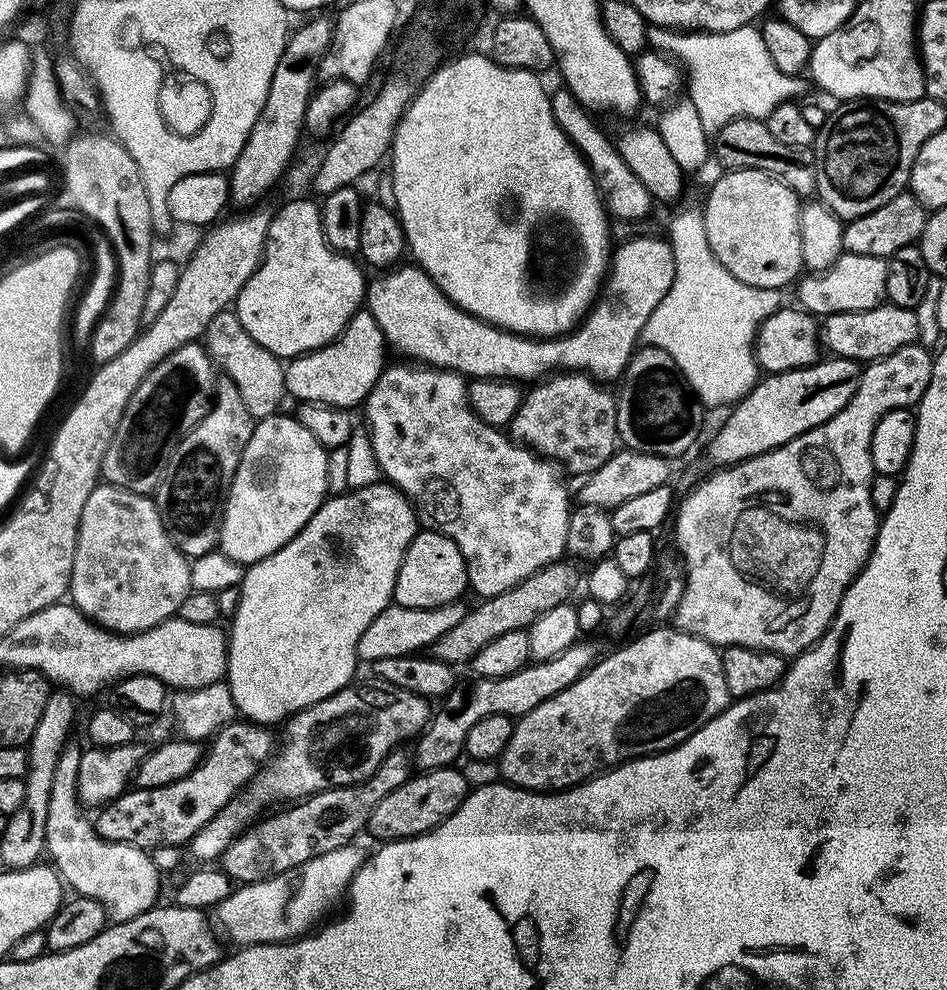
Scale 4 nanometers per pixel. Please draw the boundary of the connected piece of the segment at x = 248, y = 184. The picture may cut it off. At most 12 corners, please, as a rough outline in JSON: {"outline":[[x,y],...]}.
{"outline":[[316,14],[289,35],[230,169],[252,206],[284,176],[332,41]]}

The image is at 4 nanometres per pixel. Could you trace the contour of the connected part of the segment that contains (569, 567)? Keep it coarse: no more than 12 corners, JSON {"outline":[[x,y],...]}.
{"outline":[[561,558],[483,597],[432,644],[467,665],[482,646],[526,630],[573,599],[582,572]]}

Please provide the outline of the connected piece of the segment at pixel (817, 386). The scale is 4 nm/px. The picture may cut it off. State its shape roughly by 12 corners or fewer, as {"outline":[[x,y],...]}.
{"outline":[[855,360],[773,372],[708,444],[731,468],[822,426],[854,398]]}

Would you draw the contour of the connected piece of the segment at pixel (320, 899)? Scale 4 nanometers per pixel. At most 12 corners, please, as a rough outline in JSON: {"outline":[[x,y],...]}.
{"outline":[[353,842],[233,887],[214,909],[236,946],[309,935],[345,899]]}

